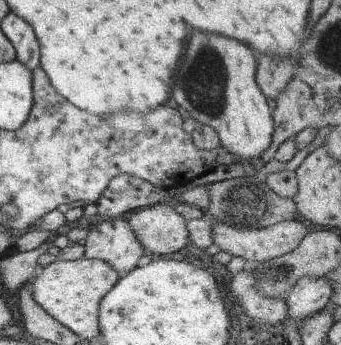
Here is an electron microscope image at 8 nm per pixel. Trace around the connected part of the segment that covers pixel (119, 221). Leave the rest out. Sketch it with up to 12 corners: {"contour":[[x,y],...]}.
{"contour":[[126,216],[88,230],[84,257],[120,276],[146,255]]}

